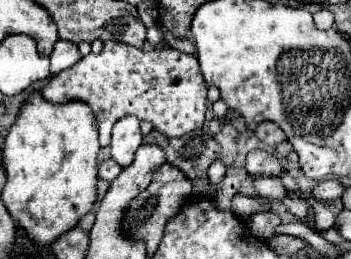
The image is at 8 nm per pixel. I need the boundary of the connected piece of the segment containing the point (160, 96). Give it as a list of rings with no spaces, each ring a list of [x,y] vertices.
[[[109,40],[101,54],[87,54],[75,66],[49,78],[49,84],[41,90],[49,102],[83,100],[91,106],[97,122],[101,146],[109,146],[113,124],[123,116],[137,116],[139,120],[153,122],[153,128],[167,138],[183,136],[193,130],[201,130],[207,112],[207,84],[199,70],[195,56],[179,52],[163,42],[151,52],[143,52],[125,42]]]

